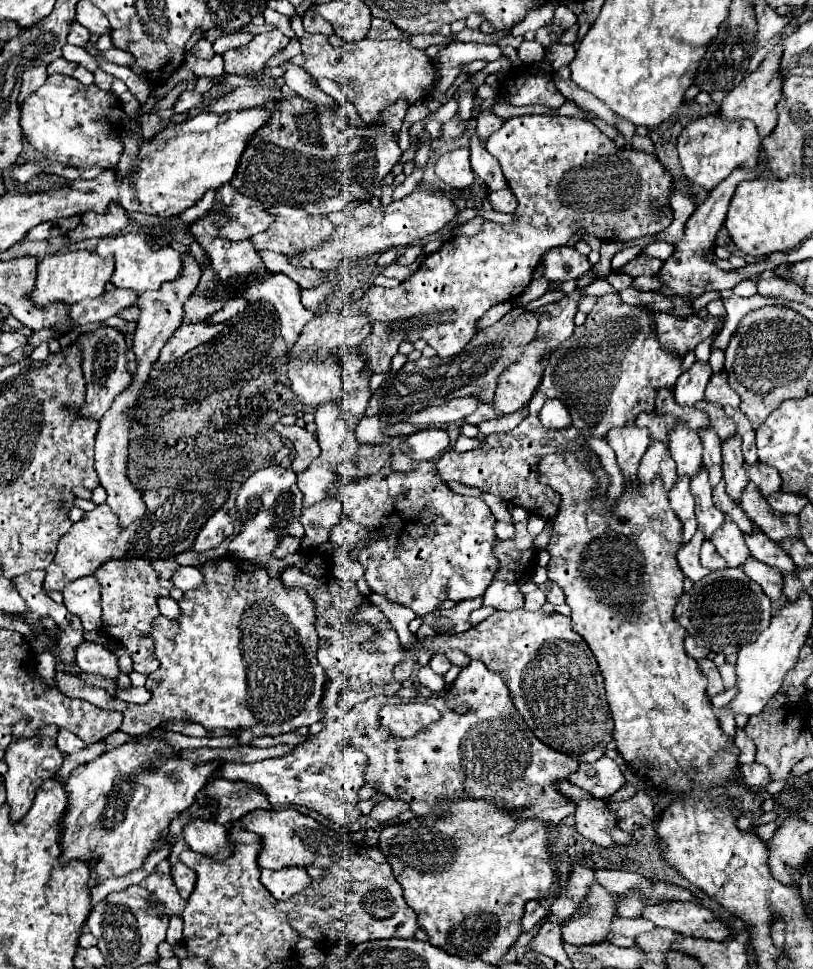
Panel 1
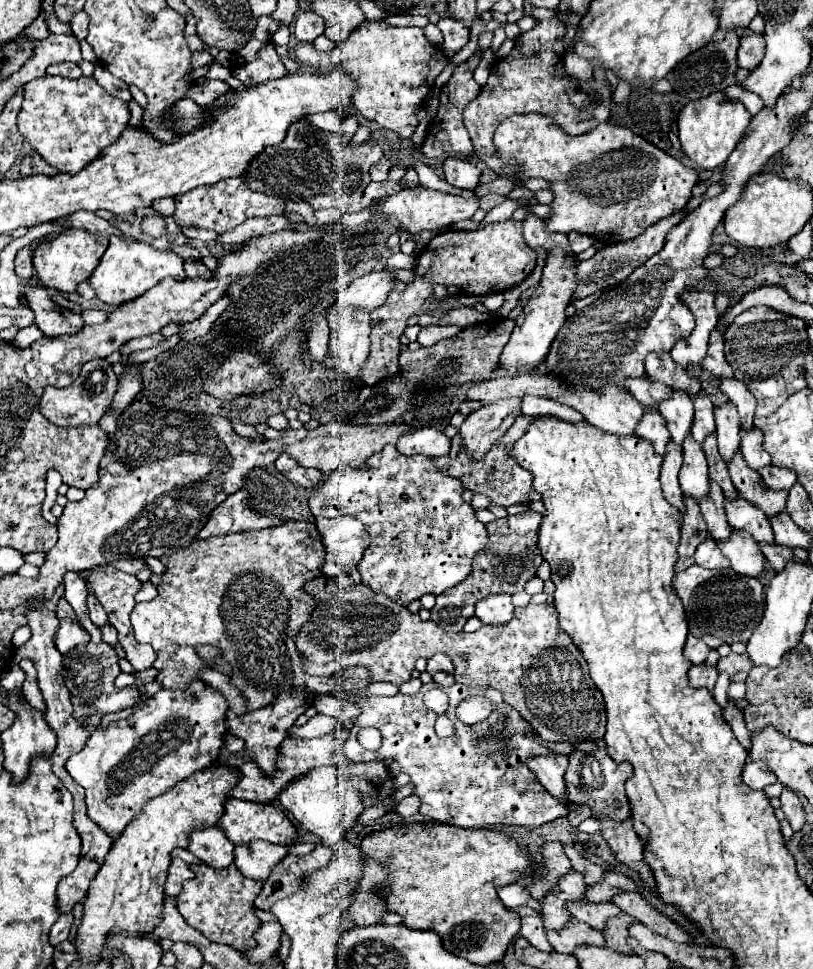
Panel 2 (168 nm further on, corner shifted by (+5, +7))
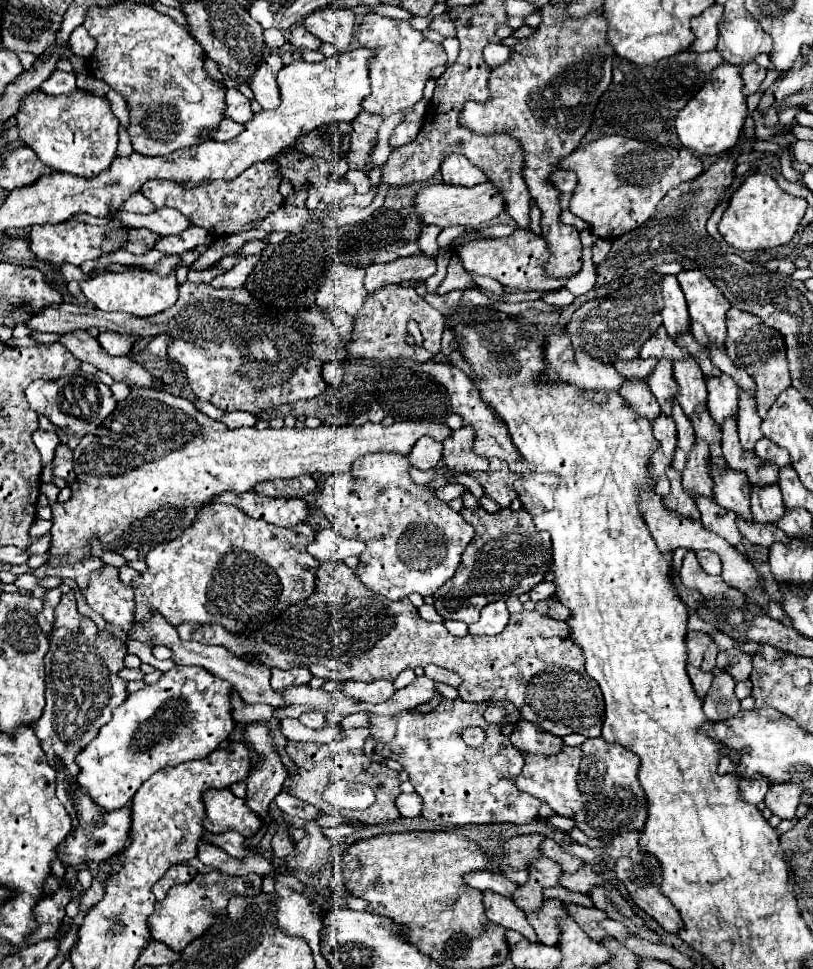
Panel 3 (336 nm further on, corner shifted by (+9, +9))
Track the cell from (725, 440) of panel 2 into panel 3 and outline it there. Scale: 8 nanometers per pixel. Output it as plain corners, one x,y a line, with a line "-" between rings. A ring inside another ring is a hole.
727,374
709,376
707,390
709,390
707,408
713,414
715,422
719,422
719,426
721,426
725,422
725,418
735,418
739,388
733,382
733,378
729,378

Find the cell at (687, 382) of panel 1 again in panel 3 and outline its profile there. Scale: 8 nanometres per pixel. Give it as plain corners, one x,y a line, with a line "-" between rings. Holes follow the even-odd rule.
663,276
659,282
659,288
663,292
663,326
671,334
671,338
677,338
679,332
685,332
689,328
689,314
687,314
687,302
683,296
683,290
675,276

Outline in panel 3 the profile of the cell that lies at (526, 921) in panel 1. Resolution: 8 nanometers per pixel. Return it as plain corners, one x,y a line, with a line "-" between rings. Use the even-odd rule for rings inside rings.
473,870
469,874
463,876
465,882
471,886
471,888
477,888
477,890
493,890
497,894
503,894
507,898
513,896
517,884
509,882
503,874
499,872
491,872
491,870

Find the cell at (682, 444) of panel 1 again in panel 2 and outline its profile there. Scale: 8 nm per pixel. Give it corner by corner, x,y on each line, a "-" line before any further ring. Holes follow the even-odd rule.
673,392
665,404
659,408
661,416
667,420
667,428
671,432
671,440
681,446
685,436
691,432
693,424
693,402
689,396
681,396
681,392

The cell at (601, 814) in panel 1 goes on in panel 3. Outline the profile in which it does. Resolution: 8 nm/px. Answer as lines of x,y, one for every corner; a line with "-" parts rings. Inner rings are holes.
519,716
515,722
515,732
509,738
513,746
529,754
553,754
563,746
563,740
559,736
541,730
541,726
525,720
523,716

